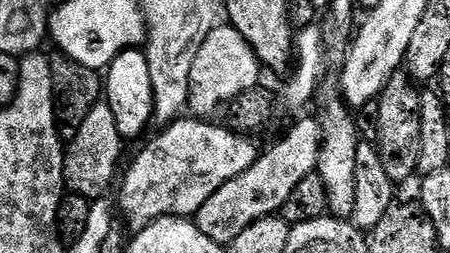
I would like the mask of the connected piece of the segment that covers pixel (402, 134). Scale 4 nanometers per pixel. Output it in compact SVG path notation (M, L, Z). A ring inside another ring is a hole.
M401 70L394 73L379 97L379 126L375 147L387 178L391 178L397 186L418 175L420 105L421 92L418 85Z

